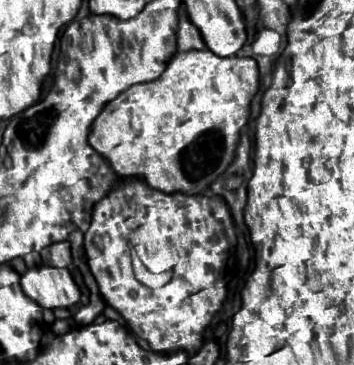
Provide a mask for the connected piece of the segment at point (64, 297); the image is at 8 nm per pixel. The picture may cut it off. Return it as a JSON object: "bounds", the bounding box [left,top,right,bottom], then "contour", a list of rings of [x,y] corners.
{"bounds":[22,265,80,309],"contour":[[[38,265],[22,275],[24,293],[44,309],[70,307],[80,299],[80,289],[68,269]]]}

